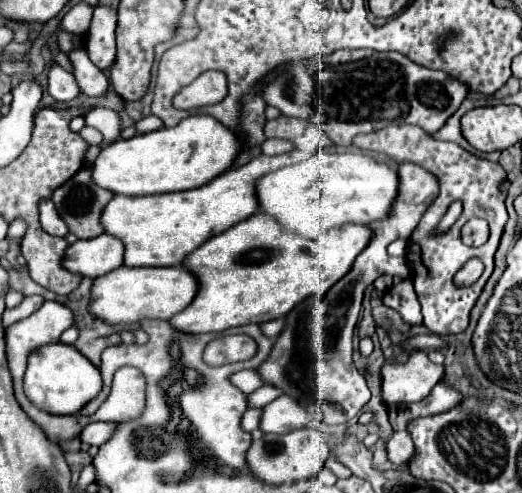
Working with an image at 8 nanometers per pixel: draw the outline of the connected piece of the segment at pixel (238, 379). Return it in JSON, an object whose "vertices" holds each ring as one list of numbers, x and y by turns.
{"vertices":[[239,370,239,372,231,374,229,380,231,380,233,386,237,386,245,394,251,394,253,390,257,390,265,384,265,382,261,382,261,378,257,378,255,370]]}

